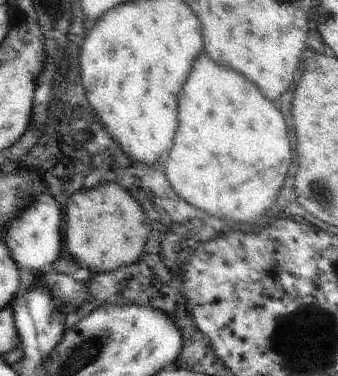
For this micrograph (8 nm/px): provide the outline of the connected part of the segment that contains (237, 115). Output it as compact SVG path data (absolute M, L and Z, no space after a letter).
M201 55L195 59L183 87L179 101L179 125L173 145L162 164L169 183L187 203L221 219L229 217L237 223L255 225L277 199L291 165L291 143L287 139L285 119L251 81L231 69L211 63L207 55Z

